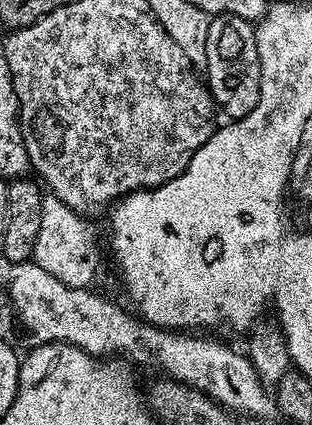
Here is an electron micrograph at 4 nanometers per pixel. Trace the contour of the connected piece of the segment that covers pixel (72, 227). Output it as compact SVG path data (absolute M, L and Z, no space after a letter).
M46 193L42 200L39 236L36 237L32 261L43 268L43 272L51 272L55 280L71 288L92 287L93 277L97 274L97 238L89 222L88 217L75 213L53 193Z

